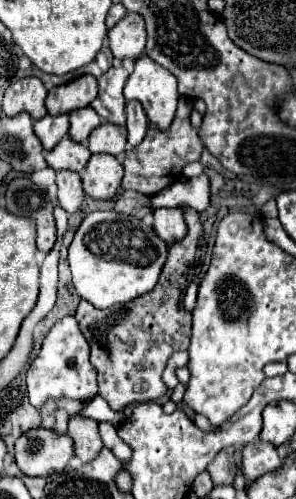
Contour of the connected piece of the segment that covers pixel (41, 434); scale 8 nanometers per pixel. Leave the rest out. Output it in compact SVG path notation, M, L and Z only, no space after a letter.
M28 429L16 439L16 465L28 477L46 477L62 471L74 455L74 441L70 435L52 429Z

